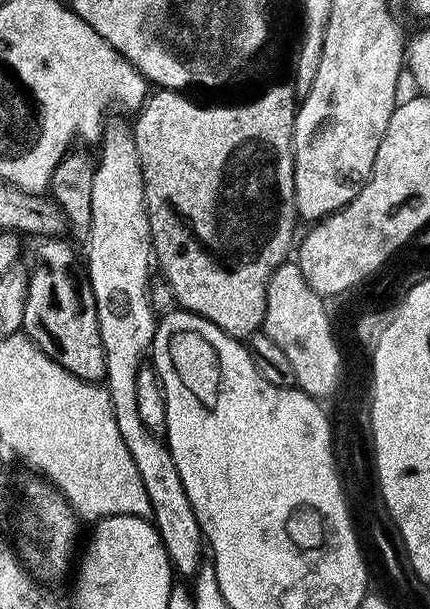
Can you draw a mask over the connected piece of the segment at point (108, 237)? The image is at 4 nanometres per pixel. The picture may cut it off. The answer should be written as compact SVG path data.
M115 119L106 124L103 134L98 140L99 159L95 163L93 177L93 217L91 218L91 233L86 236L87 263L85 259L85 278L91 284L91 292L97 305L97 321L101 329L101 345L105 349L105 388L113 405L113 416L116 417L118 432L137 465L141 482L148 493L149 504L152 506L151 519L159 531L164 543L165 553L171 562L174 574L194 576L201 564L199 554L204 554L205 540L203 530L199 528L197 517L193 513L193 505L189 505L189 497L185 493L185 485L181 485L181 473L177 473L177 465L171 456L171 450L166 442L156 432L141 421L137 410L137 373L144 362L145 354L150 352L151 343L155 339L157 314L151 308L151 271L153 275L153 252L151 250L151 230L145 205L145 189L143 174L137 157L137 145L132 128L121 120Z

